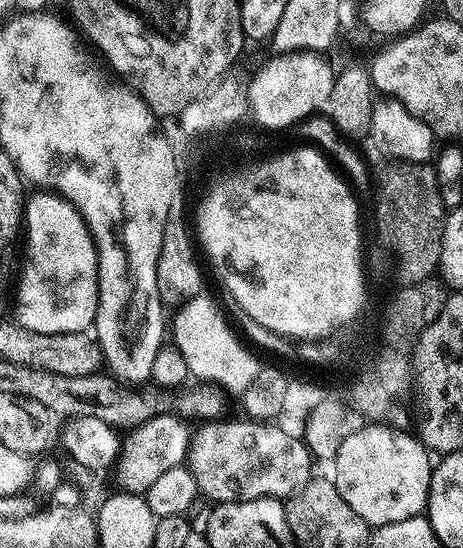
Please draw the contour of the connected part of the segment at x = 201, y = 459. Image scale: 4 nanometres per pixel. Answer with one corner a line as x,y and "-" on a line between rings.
241,417
241,420
229,419
226,423
221,423
222,421
207,421
201,425
199,431
194,430
191,435
191,442
189,444
189,454
187,456
187,466
190,471
193,472
193,476
197,478
197,486
200,492
212,501
217,503
251,503
254,501
284,501
289,498
289,496
294,495
298,489
309,480
309,478
314,474
313,466
315,466
315,460
312,455
309,454
309,448
305,446
304,438
292,435
289,431
284,431
281,427
273,427
277,425
270,425
265,421
250,421
248,418

